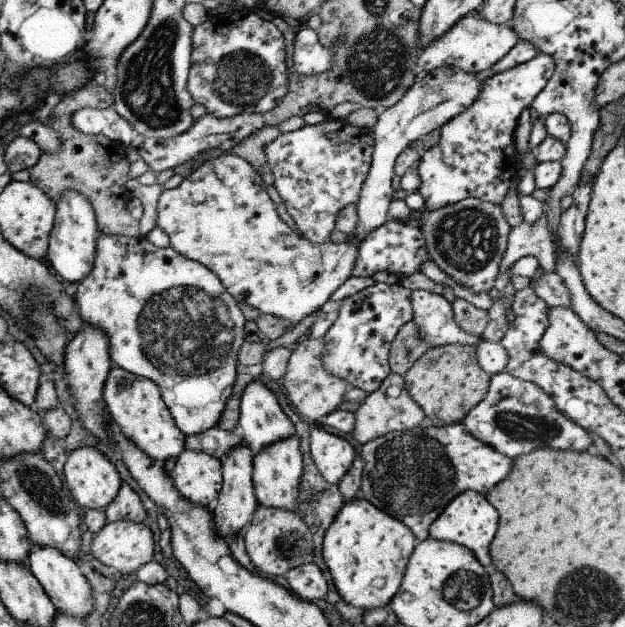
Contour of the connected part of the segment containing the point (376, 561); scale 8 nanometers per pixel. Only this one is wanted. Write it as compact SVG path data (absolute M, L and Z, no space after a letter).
M356 496L345 501L323 536L322 556L336 590L352 606L368 611L386 606L400 588L408 559L419 540L399 520Z

